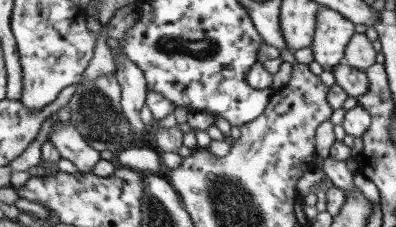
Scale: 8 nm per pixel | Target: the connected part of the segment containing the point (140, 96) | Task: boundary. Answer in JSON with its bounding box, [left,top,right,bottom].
[108,41,149,141]

